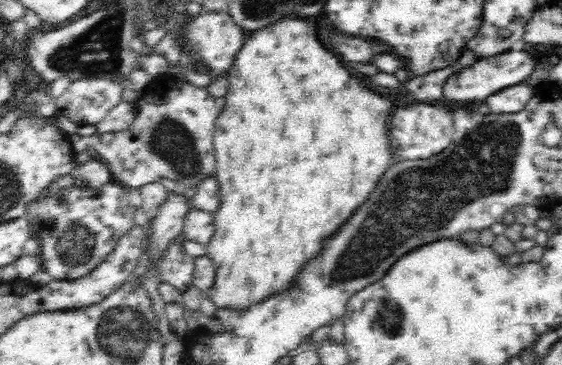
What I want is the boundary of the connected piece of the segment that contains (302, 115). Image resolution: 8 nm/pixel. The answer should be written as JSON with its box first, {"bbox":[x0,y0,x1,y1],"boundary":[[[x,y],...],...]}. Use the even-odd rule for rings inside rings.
{"bbox":[205,18,391,313],"boundary":[[[287,18],[277,21],[275,25],[263,31],[247,33],[246,46],[239,51],[238,58],[235,59],[235,67],[231,67],[228,71],[227,81],[231,85],[226,95],[227,105],[223,113],[219,115],[219,123],[215,125],[216,167],[212,172],[212,178],[218,183],[220,205],[214,213],[213,237],[205,245],[207,257],[211,258],[215,264],[215,277],[211,287],[205,291],[205,296],[215,303],[219,311],[246,313],[251,307],[261,306],[267,298],[274,297],[275,294],[293,290],[298,275],[309,263],[313,262],[313,259],[321,257],[322,251],[325,250],[325,243],[349,222],[347,219],[367,201],[375,185],[378,185],[379,179],[391,167],[390,136],[387,133],[387,119],[390,119],[391,115],[389,99],[379,97],[369,87],[359,83],[359,79],[353,77],[339,63],[339,59],[321,45],[315,31],[317,31],[315,21]]]}

